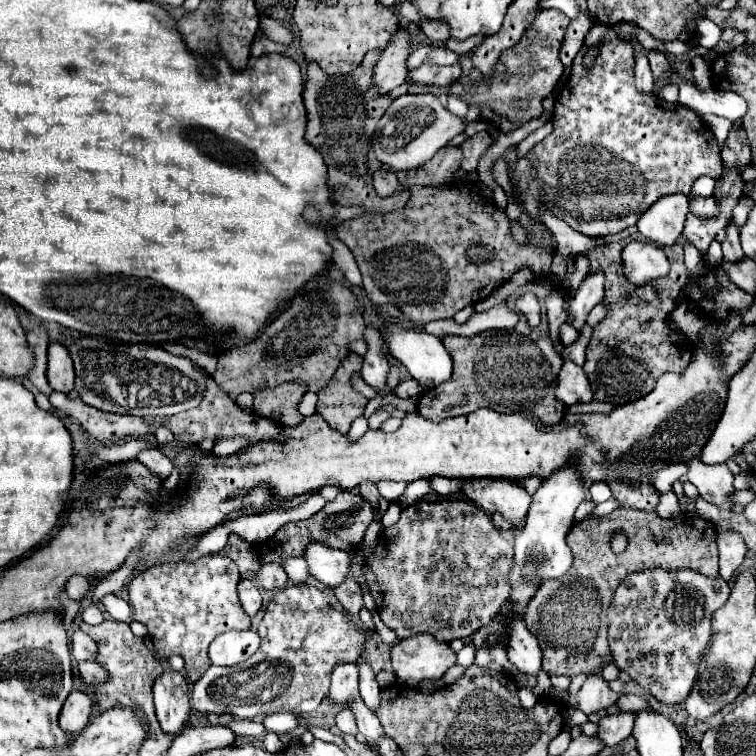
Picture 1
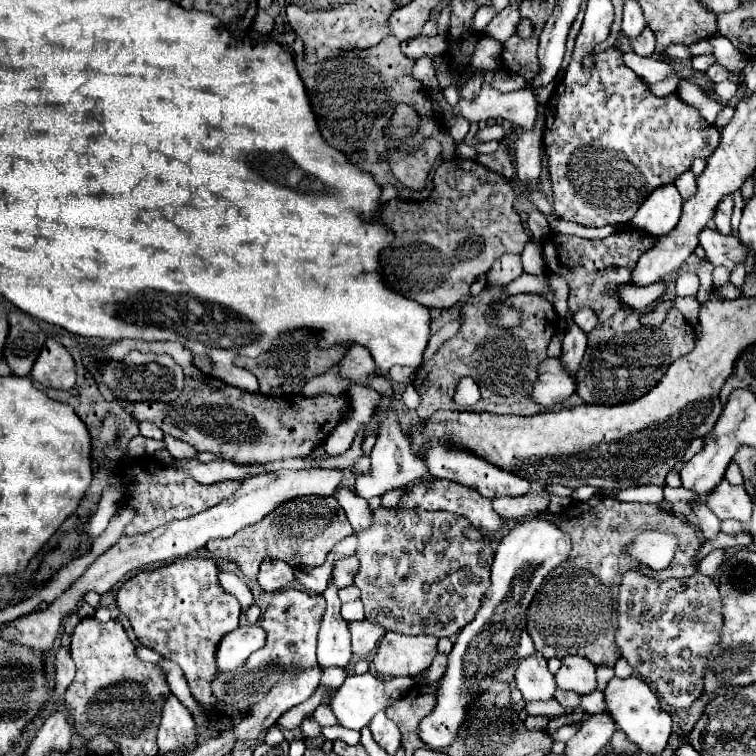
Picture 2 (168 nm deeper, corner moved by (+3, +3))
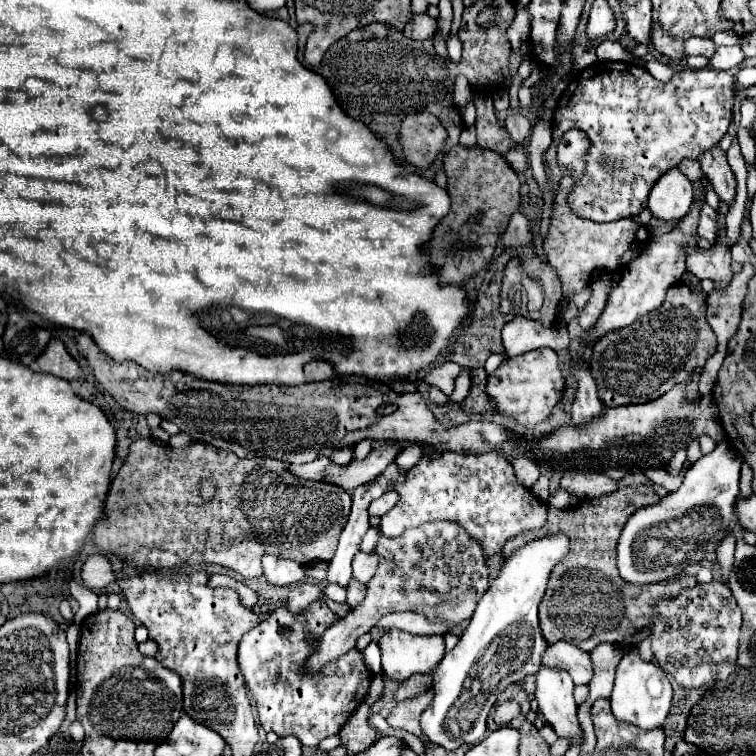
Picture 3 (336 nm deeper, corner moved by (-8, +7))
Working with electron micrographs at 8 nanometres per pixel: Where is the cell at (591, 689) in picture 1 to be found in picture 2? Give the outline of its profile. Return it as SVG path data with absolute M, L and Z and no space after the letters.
M564 656L554 678L562 690L574 690L576 694L590 694L596 690L596 666L582 656Z

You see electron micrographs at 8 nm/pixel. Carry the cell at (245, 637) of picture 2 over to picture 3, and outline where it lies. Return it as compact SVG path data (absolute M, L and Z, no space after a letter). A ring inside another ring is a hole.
M313 602L303 618L295 618L295 614L287 610L287 604L281 604L267 614L267 620L243 634L239 642L239 668L247 688L253 692L259 722L265 732L275 732L281 738L293 734L303 746L317 746L327 736L339 734L355 708L367 698L373 672L367 668L359 650L349 650L335 662L327 662L315 674L305 670L323 632L339 620L341 618L323 602ZM307 634L315 638L311 646L307 646Z

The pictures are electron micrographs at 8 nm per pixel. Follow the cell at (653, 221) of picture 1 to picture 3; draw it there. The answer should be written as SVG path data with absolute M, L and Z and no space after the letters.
M667 170L649 194L649 210L661 220L679 220L687 214L693 202L693 182L679 170Z

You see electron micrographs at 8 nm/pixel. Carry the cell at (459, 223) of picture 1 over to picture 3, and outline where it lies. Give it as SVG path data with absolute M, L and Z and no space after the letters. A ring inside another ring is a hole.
M457 144L445 154L443 164L453 204L425 250L439 268L443 284L463 284L491 262L499 236L505 232L511 214L519 210L519 178L501 154L479 146L465 148ZM477 214L483 214L479 222L475 222Z

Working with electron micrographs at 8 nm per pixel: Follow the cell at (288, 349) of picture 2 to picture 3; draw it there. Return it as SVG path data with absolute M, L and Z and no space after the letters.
M307 364L305 366L305 380L307 382L323 382L327 378L331 378L335 372L333 372L333 366L331 364Z

